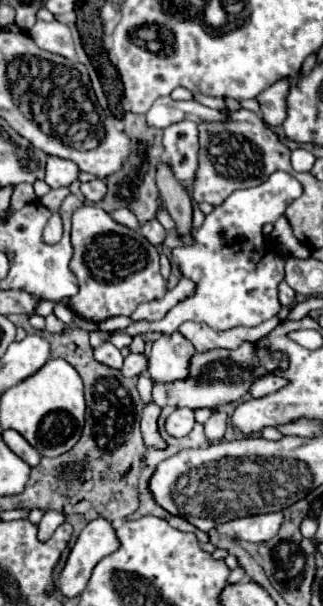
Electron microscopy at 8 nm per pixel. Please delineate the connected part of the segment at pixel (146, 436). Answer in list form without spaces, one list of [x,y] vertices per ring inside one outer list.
[[[151,400],[143,406],[143,416],[141,416],[141,430],[143,430],[143,440],[147,446],[155,448],[165,448],[165,442],[157,434],[157,418],[159,418],[161,408]]]

